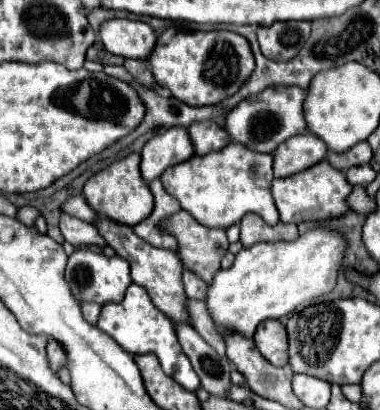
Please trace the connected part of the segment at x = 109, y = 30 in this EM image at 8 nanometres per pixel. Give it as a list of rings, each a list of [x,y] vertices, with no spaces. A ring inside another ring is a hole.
[[[108,20],[100,26],[100,38],[110,54],[122,58],[144,60],[156,46],[156,32],[152,26],[134,20]]]

